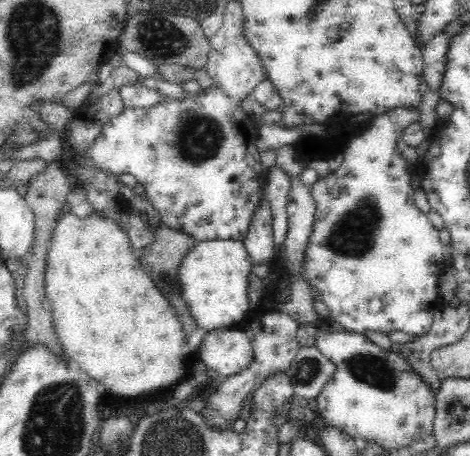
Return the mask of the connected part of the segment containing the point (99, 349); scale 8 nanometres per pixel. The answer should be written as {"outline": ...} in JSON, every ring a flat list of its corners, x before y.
{"outline":[[63,210,47,248,45,296,50,302,53,326,64,355,95,379,102,390,114,395,136,397,154,390,168,394,188,369,188,357,182,353,188,335,182,331,169,300,142,268,126,232,110,218,100,218,95,213,81,218]]}

